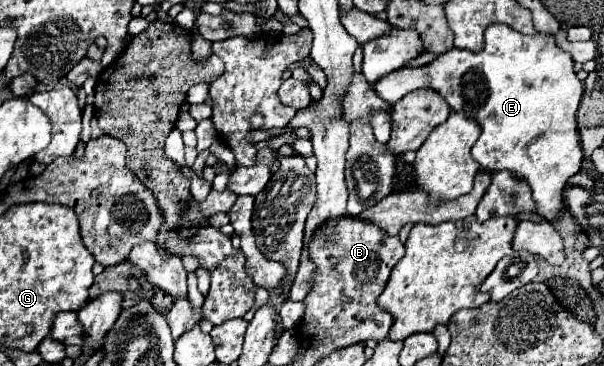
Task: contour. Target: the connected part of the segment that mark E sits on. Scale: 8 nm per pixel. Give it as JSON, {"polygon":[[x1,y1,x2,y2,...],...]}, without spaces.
{"polygon":[[496,23,486,29,482,51,474,53,452,47,426,67,404,67,384,75,374,85,374,91,382,101,394,105,414,89,432,87,448,101,452,111,476,121,482,133,472,147,472,159,488,171,506,169,526,179,534,193,538,214,520,213,518,221,540,223,546,221,543,217,548,221,558,219,564,205,562,193,566,181,580,171,582,163,576,109,584,87,572,65,570,53,562,51,552,35,538,33,530,37]]}

